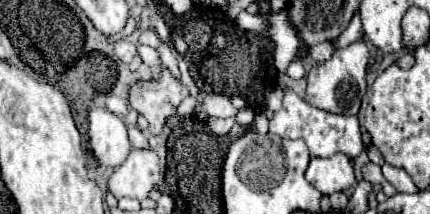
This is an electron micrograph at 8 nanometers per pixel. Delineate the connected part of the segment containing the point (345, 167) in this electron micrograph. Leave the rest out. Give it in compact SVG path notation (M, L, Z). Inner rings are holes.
M333 154L329 158L311 158L305 178L323 194L345 190L353 184L353 164L345 154Z

